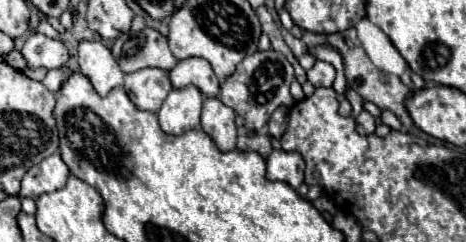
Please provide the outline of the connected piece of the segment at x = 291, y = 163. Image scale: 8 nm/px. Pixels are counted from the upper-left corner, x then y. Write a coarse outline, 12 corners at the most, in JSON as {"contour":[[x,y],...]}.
{"contour":[[273,150],[267,178],[303,184],[305,160],[297,152]]}

